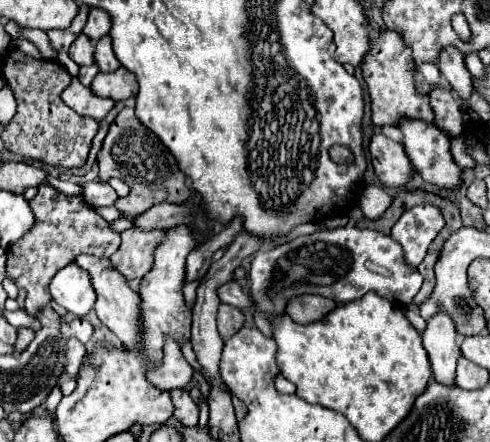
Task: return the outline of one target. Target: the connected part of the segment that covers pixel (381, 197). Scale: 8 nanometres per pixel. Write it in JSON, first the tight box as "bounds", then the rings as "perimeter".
{"bounds":[359,185,393,219],"perimeter":[[[365,185],[359,193],[359,207],[367,219],[379,219],[387,211],[391,201],[393,197],[383,187]]]}

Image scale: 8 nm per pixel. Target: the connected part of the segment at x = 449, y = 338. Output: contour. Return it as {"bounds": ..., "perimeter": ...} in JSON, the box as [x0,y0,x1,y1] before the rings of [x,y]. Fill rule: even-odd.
{"bounds":[423,313,461,385],"perimeter":[[[437,313],[435,317],[431,317],[427,321],[427,329],[423,331],[423,347],[425,347],[429,361],[431,361],[431,367],[433,367],[433,379],[439,381],[441,385],[455,385],[455,369],[457,369],[457,361],[461,357],[461,351],[457,345],[455,325],[453,325],[451,317],[447,317],[447,313]]]}

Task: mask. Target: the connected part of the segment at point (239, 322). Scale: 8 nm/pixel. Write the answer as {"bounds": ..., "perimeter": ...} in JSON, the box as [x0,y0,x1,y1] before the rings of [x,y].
{"bounds":[217,303,245,341],"perimeter":[[[227,303],[219,305],[219,315],[217,315],[217,327],[219,327],[219,335],[223,337],[223,341],[227,341],[229,337],[233,337],[245,323],[243,313]]]}

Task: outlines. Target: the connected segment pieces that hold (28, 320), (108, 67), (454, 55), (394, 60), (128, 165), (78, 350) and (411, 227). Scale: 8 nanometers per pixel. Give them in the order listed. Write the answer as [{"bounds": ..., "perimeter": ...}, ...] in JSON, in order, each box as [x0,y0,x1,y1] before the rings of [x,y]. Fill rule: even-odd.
[{"bounds":[3,309,41,331],"perimeter":[[[17,309],[17,311],[5,311],[3,313],[5,315],[5,319],[13,325],[13,327],[29,327],[29,329],[35,329],[35,331],[39,331],[41,329],[41,321],[37,321],[35,317],[31,317],[31,315],[27,315],[23,309]]]},{"bounds":[95,35,121,73],"perimeter":[[[105,35],[103,39],[97,41],[97,45],[95,45],[95,63],[99,65],[99,69],[101,69],[103,73],[111,73],[111,71],[115,71],[115,69],[121,67],[119,59],[117,59],[115,53],[113,53],[111,37],[109,37],[109,35]]]},{"bounds":[439,47,473,99],"perimeter":[[[447,47],[447,49],[441,49],[439,53],[439,71],[443,73],[443,77],[449,81],[451,89],[461,97],[461,99],[467,99],[473,91],[473,79],[463,63],[463,55],[457,53],[455,47]]]},{"bounds":[363,31,435,129],"perimeter":[[[381,31],[377,41],[371,41],[371,51],[363,57],[363,79],[371,95],[371,119],[377,129],[391,125],[399,127],[401,119],[435,121],[435,113],[429,105],[429,95],[417,91],[417,69],[411,65],[411,49],[403,45],[403,37],[395,31]]]},{"bounds":[97,107,193,219],"perimeter":[[[125,107],[111,123],[103,147],[97,155],[97,161],[99,179],[119,177],[127,181],[131,187],[131,193],[127,197],[115,201],[115,207],[123,213],[125,219],[133,219],[135,215],[141,215],[143,211],[159,203],[183,203],[193,193],[187,187],[187,177],[177,169],[173,155],[167,151],[167,147],[161,145],[161,141],[149,129],[145,129],[137,121],[133,109],[129,107]]]},{"bounds":[65,338,86,380],"perimeter":[[[70,338],[68,340],[65,354],[67,359],[65,370],[75,380],[78,378],[81,361],[86,353],[85,346],[79,340],[76,338]]]},{"bounds":[391,205,443,269],"perimeter":[[[417,205],[399,217],[391,229],[391,237],[403,247],[409,267],[417,269],[427,255],[427,247],[443,229],[443,225],[443,215],[433,205]]]}]

